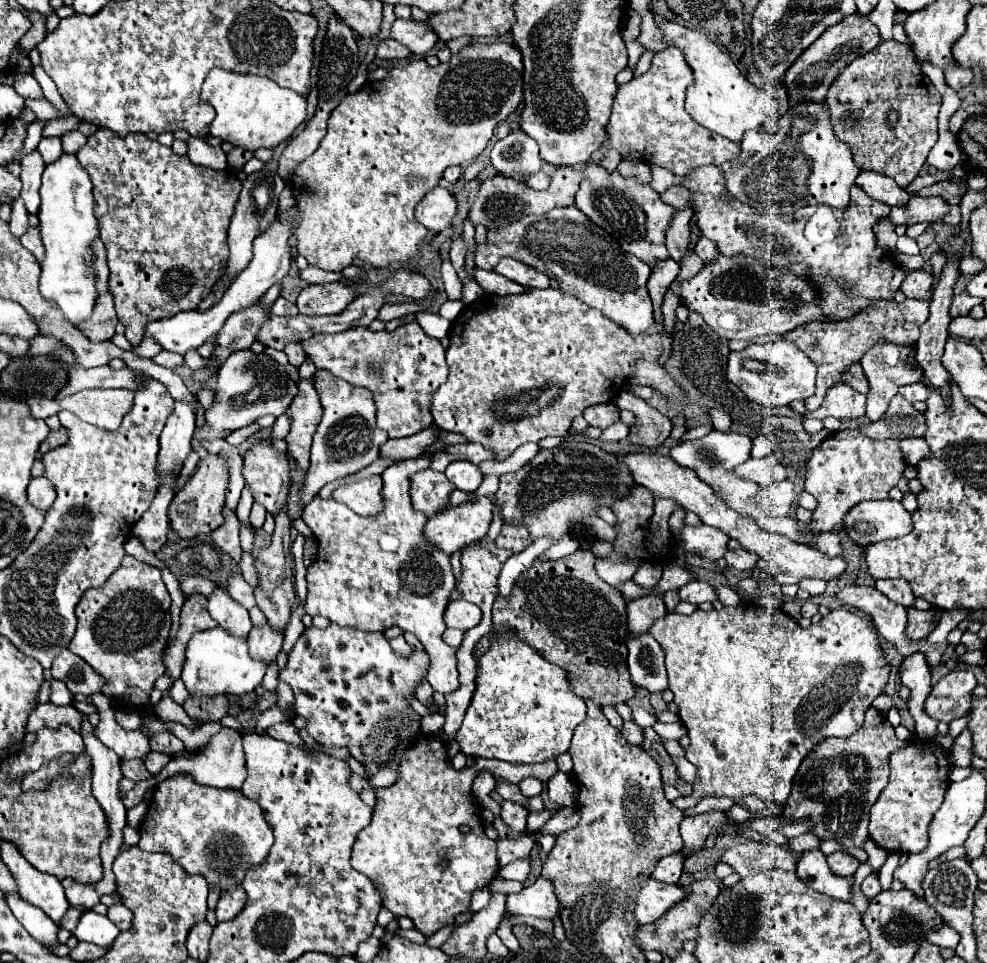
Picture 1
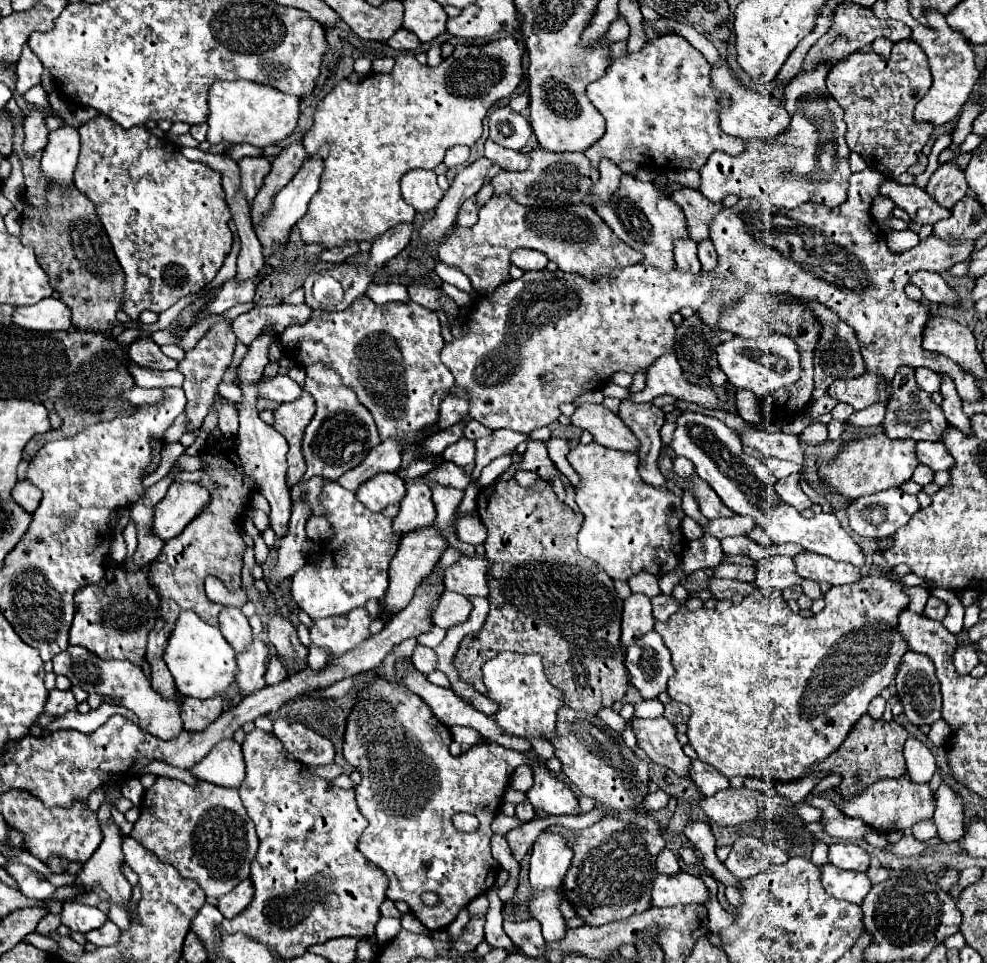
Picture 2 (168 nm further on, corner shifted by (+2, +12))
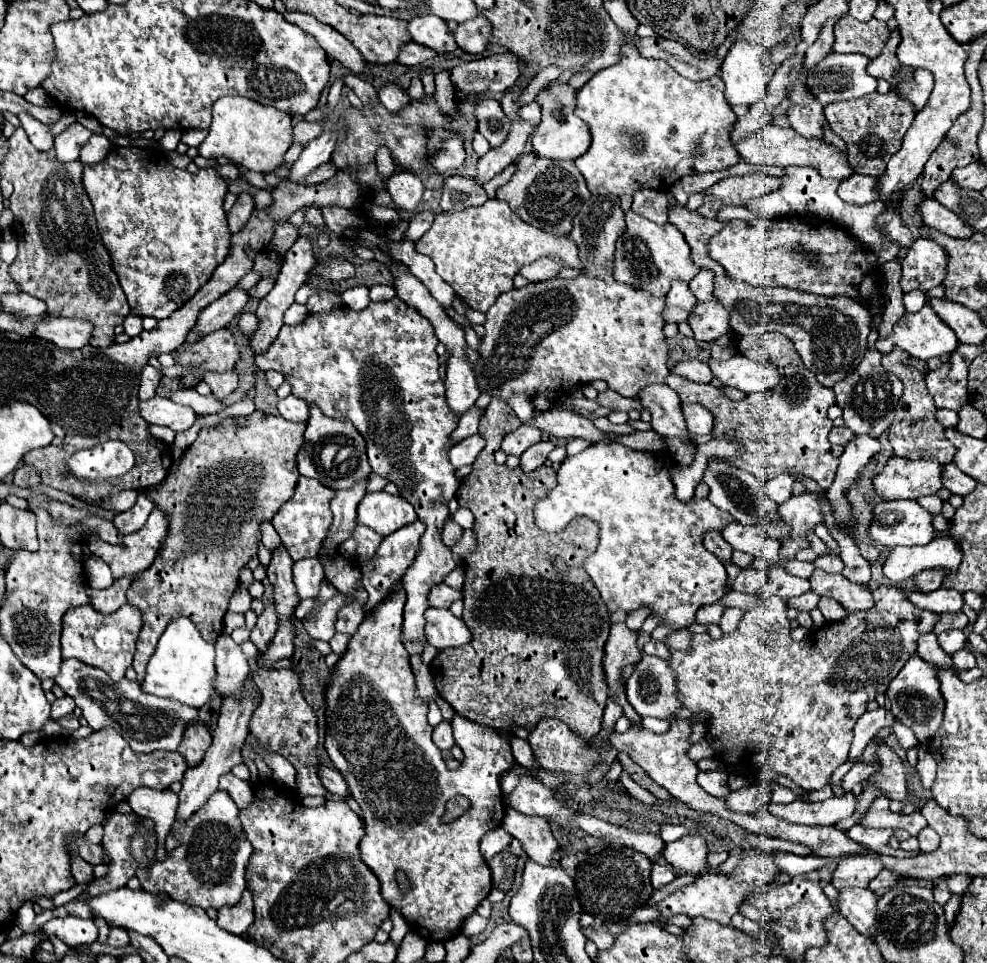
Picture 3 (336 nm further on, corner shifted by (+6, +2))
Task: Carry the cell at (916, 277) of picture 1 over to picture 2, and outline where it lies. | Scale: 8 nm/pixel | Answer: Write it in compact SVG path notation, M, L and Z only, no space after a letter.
M919 270L911 276L911 284L915 284L923 296L933 304L955 304L955 292L947 286L947 282L937 272Z

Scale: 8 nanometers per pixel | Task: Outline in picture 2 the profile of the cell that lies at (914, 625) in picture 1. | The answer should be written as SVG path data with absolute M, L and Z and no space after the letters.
M929 596L929 602L927 602L923 614L931 620L943 620L945 614L947 614L947 604L943 600L935 598L935 596Z

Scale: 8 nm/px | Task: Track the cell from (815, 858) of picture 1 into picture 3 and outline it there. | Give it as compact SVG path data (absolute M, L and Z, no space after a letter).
M845 888L839 894L839 912L865 938L877 934L877 894L869 888Z

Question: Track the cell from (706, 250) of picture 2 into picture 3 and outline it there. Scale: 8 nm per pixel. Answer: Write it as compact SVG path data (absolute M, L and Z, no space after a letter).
M701 270L689 284L691 292L695 294L697 302L703 304L703 302L709 302L713 298L713 272L705 272Z

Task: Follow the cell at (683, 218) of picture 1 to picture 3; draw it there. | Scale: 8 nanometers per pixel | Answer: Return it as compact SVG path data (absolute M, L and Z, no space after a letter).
M679 280L673 282L671 290L667 292L665 296L665 324L679 324L679 322L685 322L695 306L695 300L693 300L693 294L689 290L687 284L681 284Z

